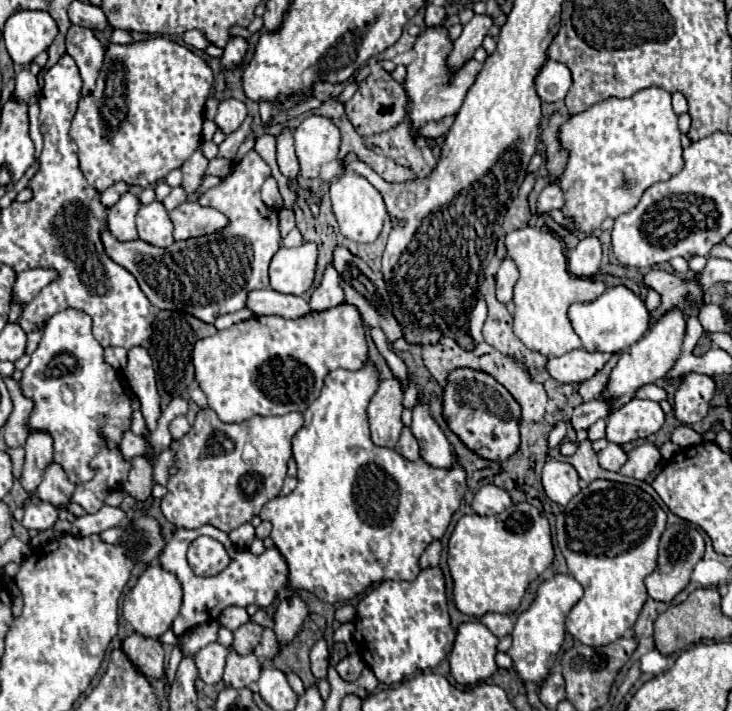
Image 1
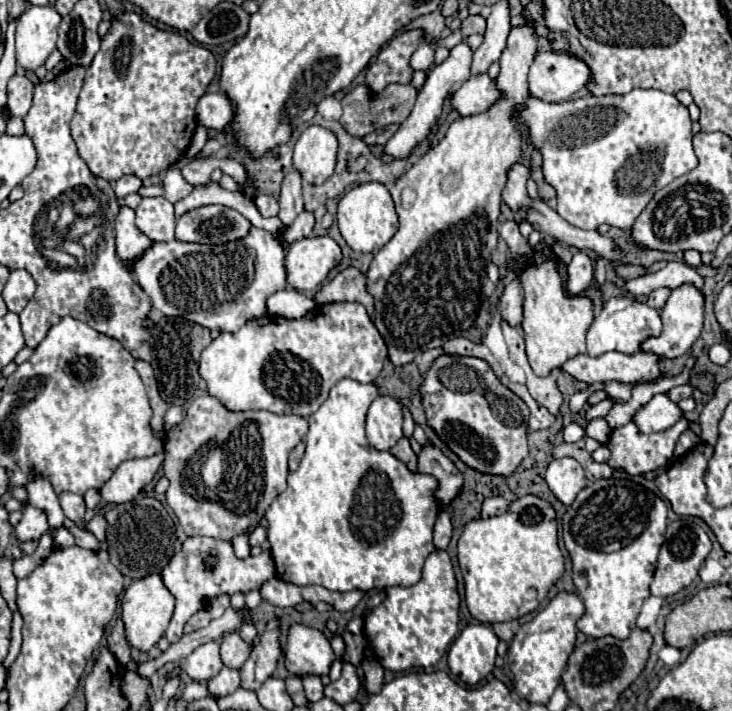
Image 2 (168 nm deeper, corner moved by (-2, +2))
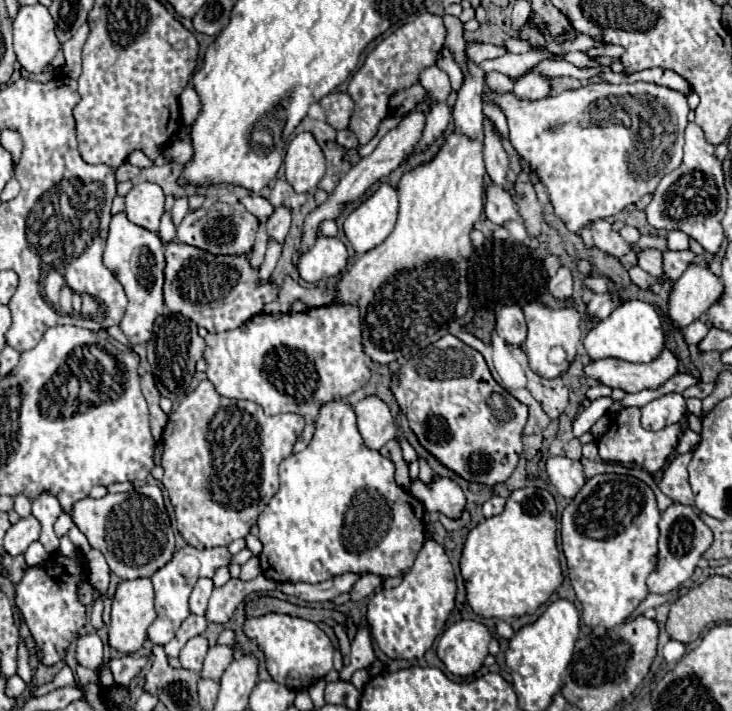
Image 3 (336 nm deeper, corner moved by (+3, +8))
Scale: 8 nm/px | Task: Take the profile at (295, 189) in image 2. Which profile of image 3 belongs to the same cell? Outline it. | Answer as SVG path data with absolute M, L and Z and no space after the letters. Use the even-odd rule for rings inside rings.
M277 206L271 214L271 218L267 220L267 232L271 238L275 238L277 242L283 242L287 232L291 226L291 210L287 206Z

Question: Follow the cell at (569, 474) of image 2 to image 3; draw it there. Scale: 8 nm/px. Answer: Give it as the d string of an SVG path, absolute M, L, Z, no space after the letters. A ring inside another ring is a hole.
M551 456L547 460L547 474L555 490L567 500L579 492L581 484L585 484L581 462L569 460L567 456Z

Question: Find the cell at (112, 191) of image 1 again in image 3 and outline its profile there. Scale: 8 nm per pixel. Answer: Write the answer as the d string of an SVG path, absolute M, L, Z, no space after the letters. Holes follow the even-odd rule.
M125 162L125 164L121 164L121 166L117 168L115 176L117 176L117 182L125 182L125 180L137 180L139 172L141 172L141 168L131 166L129 162Z

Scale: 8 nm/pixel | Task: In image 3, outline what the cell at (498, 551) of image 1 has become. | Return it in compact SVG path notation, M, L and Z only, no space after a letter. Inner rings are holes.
M519 488L507 498L505 510L479 522L465 540L461 574L467 602L485 618L517 618L533 614L563 582L555 544L555 500L541 488Z

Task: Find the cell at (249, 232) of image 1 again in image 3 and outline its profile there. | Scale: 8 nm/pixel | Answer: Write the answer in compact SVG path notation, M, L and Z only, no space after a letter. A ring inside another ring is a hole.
M165 242L165 284L163 284L163 296L165 306L171 312L183 314L185 318L193 320L197 326L207 328L207 332L223 332L233 330L241 326L245 320L253 318L255 314L261 314L265 304L277 300L279 286L271 280L259 282L259 268L253 268L249 262L249 254L211 254L197 246L189 246L183 242Z

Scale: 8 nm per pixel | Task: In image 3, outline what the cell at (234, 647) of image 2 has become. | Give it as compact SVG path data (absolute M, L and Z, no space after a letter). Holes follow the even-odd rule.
M221 644L211 646L199 674L201 674L203 678L219 680L221 674L225 672L225 668L233 662L233 654L235 654L235 650L233 650L231 646L221 646Z

